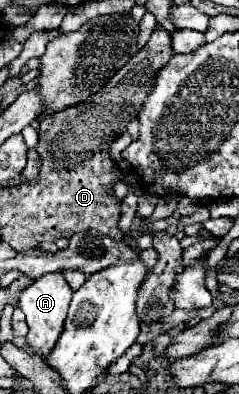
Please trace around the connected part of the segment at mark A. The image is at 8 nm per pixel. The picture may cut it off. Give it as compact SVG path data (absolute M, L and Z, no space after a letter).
M49 272L43 274L41 278L33 280L31 286L27 286L21 292L19 298L19 308L25 312L27 316L27 326L29 326L29 334L27 334L27 342L29 346L39 354L39 356L47 356L51 352L51 346L55 346L55 342L59 340L59 334L63 332L63 322L67 318L67 310L69 310L69 302L71 302L71 286L67 284L63 272Z

